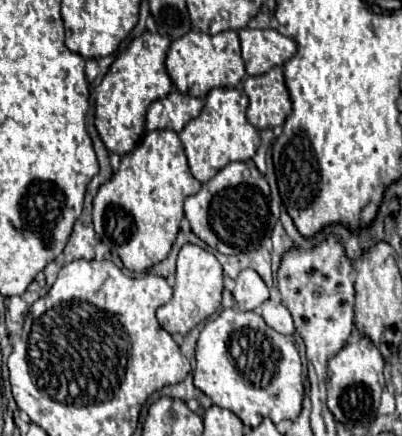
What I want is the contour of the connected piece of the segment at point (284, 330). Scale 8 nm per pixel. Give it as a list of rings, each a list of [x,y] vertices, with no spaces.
[[[267,300],[261,306],[261,316],[273,330],[277,330],[277,332],[281,332],[285,336],[291,336],[295,332],[293,318],[291,318],[289,310],[279,300]]]

